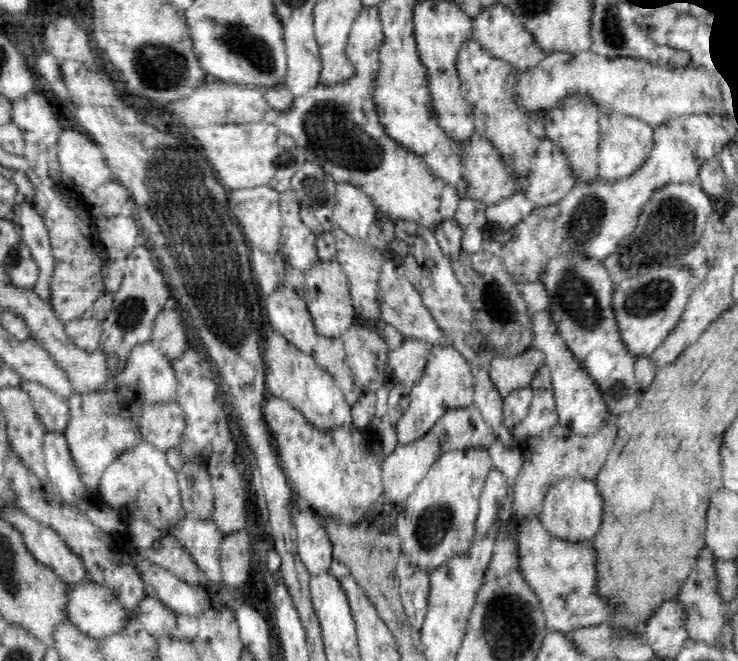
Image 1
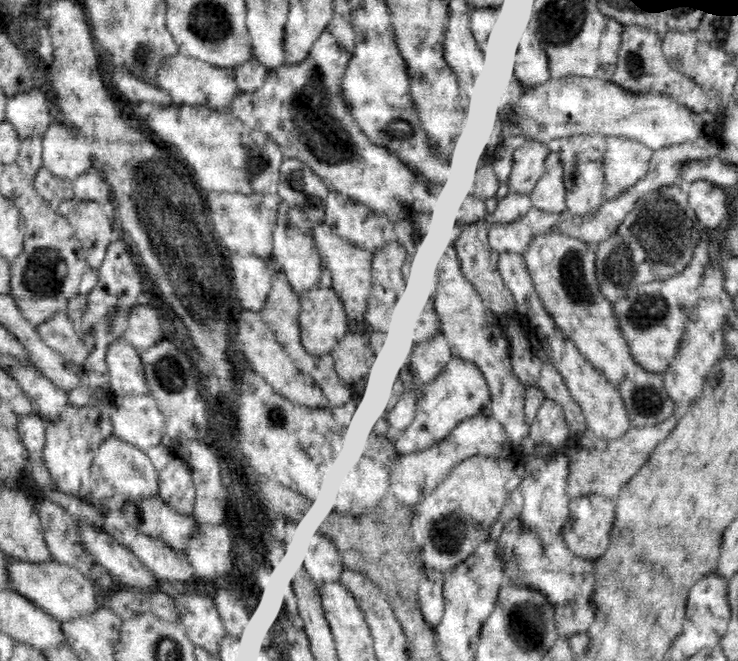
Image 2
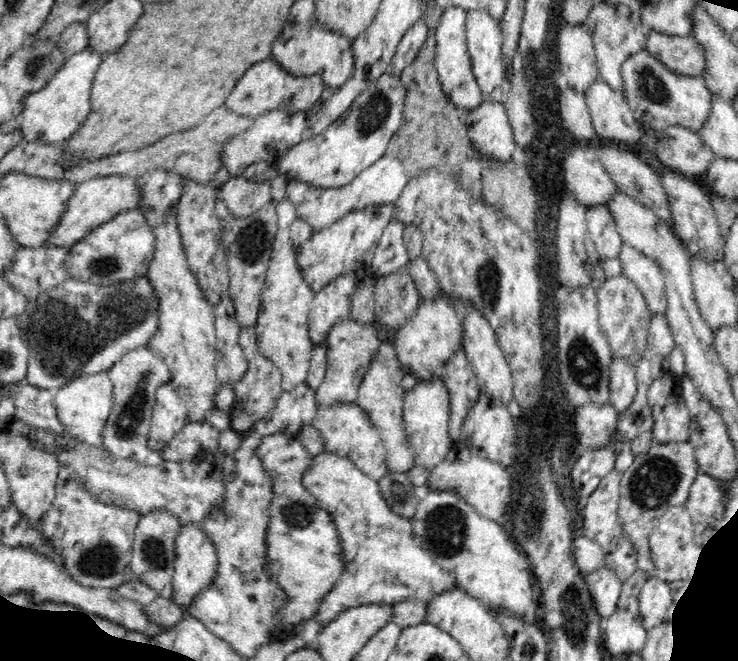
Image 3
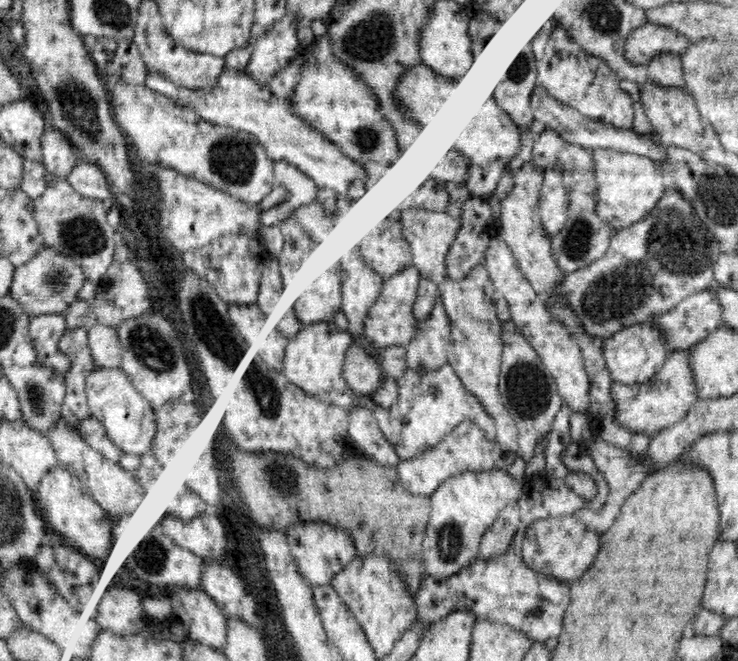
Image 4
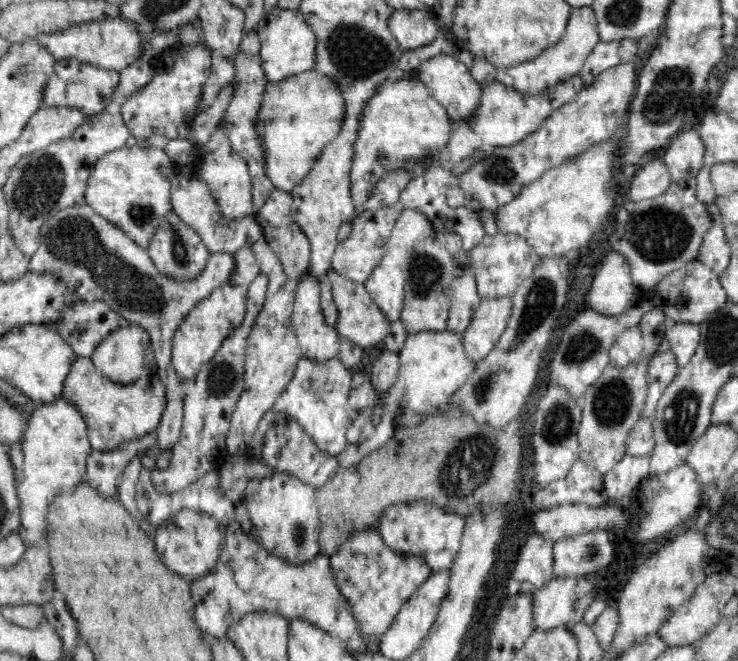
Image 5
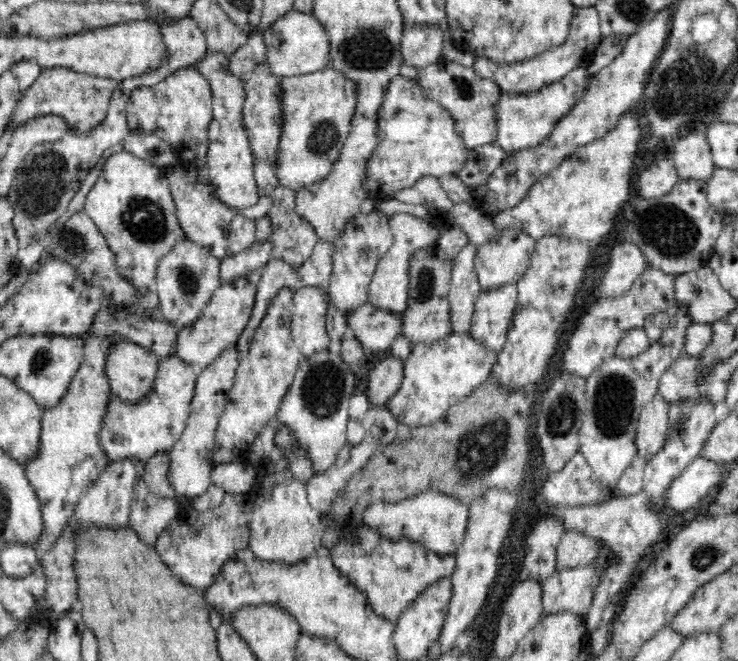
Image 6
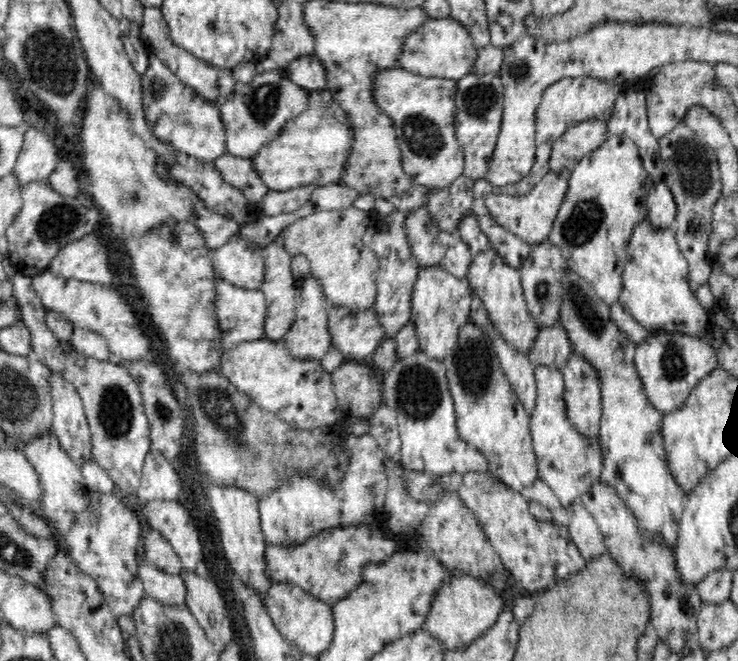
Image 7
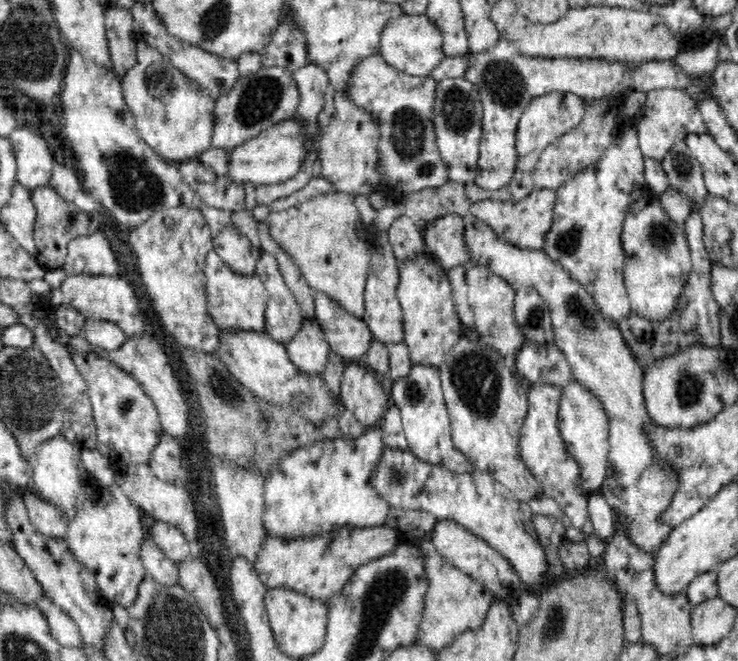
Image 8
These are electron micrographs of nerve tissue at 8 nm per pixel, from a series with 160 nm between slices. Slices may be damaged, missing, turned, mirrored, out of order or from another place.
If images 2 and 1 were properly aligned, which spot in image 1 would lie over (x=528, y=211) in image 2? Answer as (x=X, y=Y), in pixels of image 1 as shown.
(x=520, y=213)

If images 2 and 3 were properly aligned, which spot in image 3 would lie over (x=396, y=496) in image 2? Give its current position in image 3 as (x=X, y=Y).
(x=403, y=164)

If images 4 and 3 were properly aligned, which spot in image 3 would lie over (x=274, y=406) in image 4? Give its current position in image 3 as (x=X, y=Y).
(x=490, y=287)

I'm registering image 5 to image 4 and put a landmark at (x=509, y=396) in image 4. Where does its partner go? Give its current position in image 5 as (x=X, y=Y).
(x=241, y=386)

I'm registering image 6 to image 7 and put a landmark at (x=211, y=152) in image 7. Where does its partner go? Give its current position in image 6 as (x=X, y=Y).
(x=524, y=145)

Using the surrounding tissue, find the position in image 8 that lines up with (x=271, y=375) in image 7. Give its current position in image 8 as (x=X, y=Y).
(x=286, y=375)

